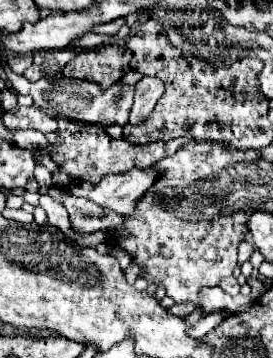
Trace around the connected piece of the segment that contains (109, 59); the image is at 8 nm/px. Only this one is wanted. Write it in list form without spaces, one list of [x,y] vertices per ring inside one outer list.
[[[123,43],[85,49],[79,51],[77,57],[65,65],[63,75],[69,79],[97,83],[105,91],[129,71],[129,59],[131,51]]]

